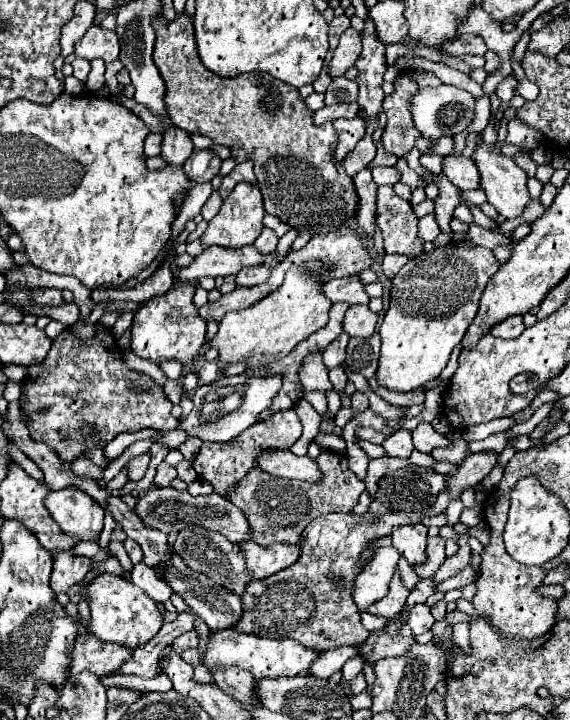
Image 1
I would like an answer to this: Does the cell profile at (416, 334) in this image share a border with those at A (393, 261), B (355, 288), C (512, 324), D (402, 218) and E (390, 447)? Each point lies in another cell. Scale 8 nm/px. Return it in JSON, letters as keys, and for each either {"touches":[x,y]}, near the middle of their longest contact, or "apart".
{"A":{"touches":[401,269]},"B":"apart","C":"apart","D":{"touches":[417,255]},"E":"apart"}

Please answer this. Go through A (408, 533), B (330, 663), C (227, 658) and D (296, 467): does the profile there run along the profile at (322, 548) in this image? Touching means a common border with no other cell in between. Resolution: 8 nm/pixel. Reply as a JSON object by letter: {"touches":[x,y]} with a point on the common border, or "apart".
{"A":{"touches":[403,525]},"B":{"touches":[336,648]},"C":{"touches":[277,638]},"D":"apart"}

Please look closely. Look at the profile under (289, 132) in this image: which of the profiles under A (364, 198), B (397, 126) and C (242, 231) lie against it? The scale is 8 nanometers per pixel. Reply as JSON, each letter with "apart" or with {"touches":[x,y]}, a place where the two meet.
{"A":{"touches":[357,199]},"B":"apart","C":{"touches":[262,198]}}

